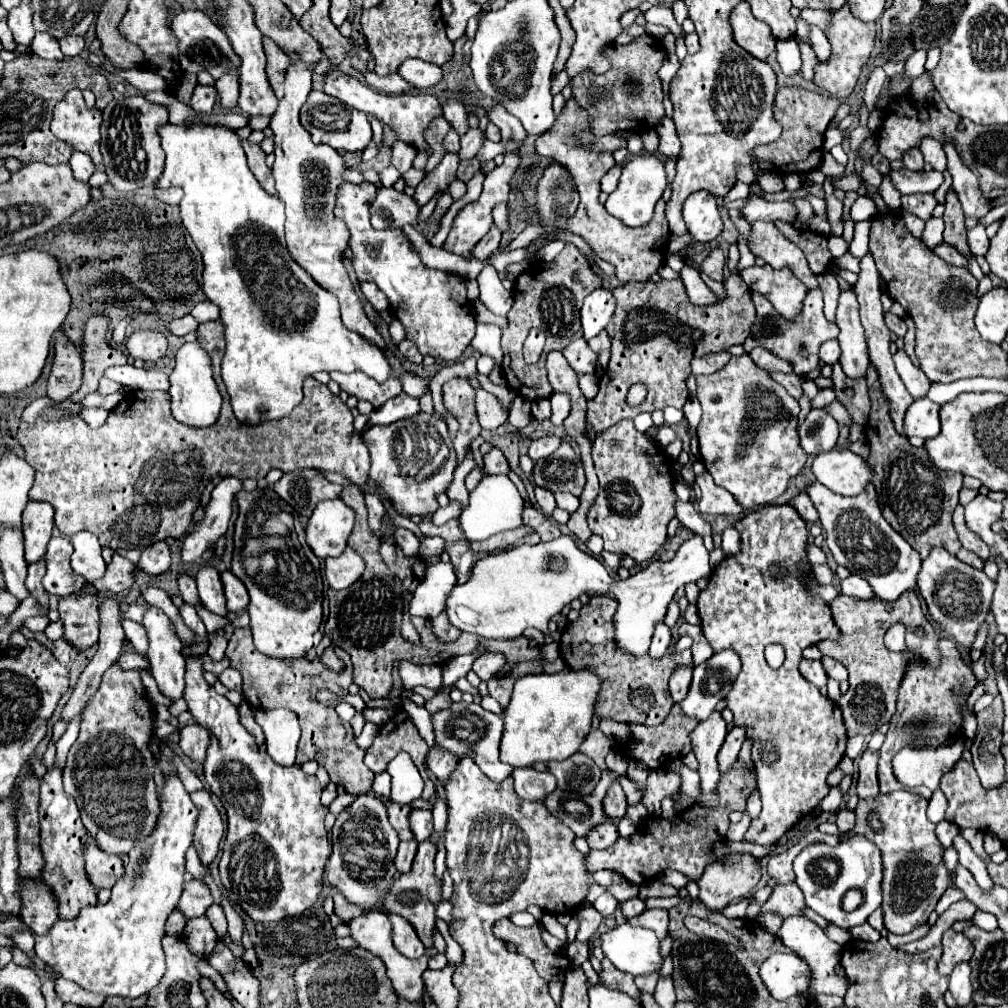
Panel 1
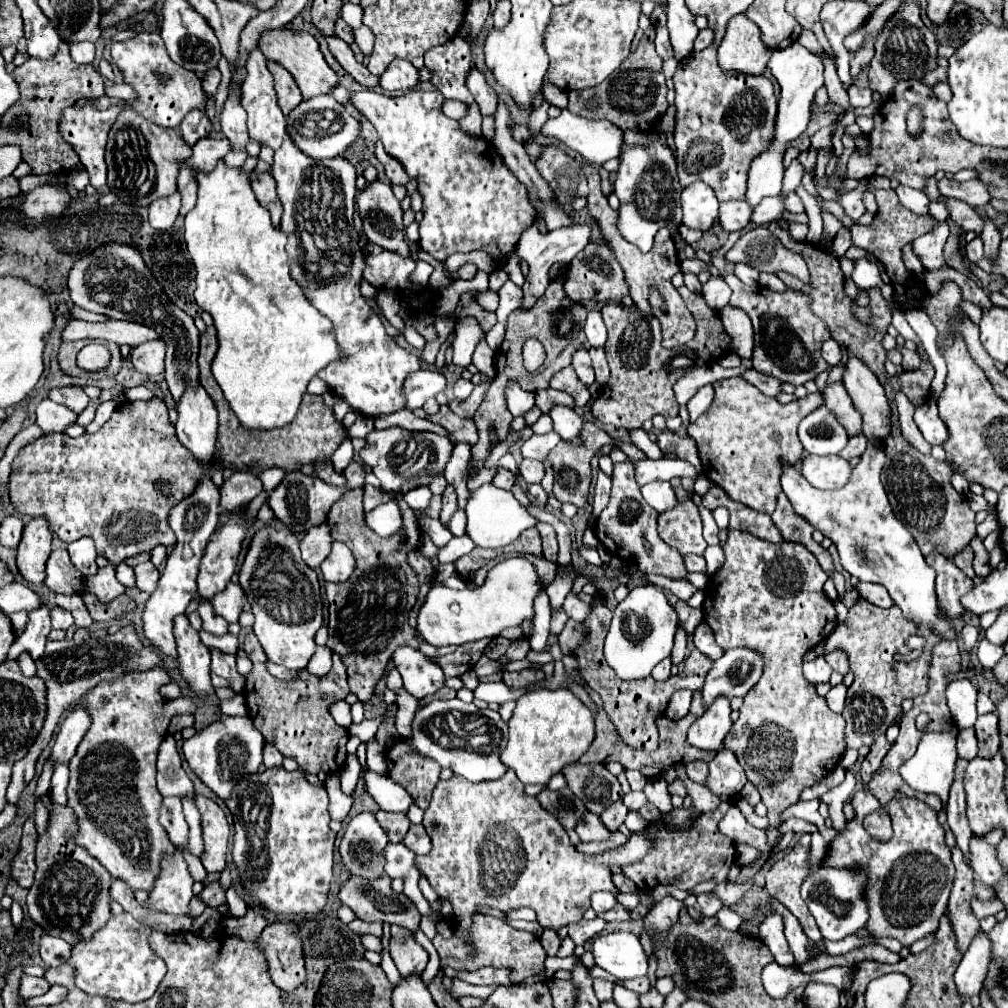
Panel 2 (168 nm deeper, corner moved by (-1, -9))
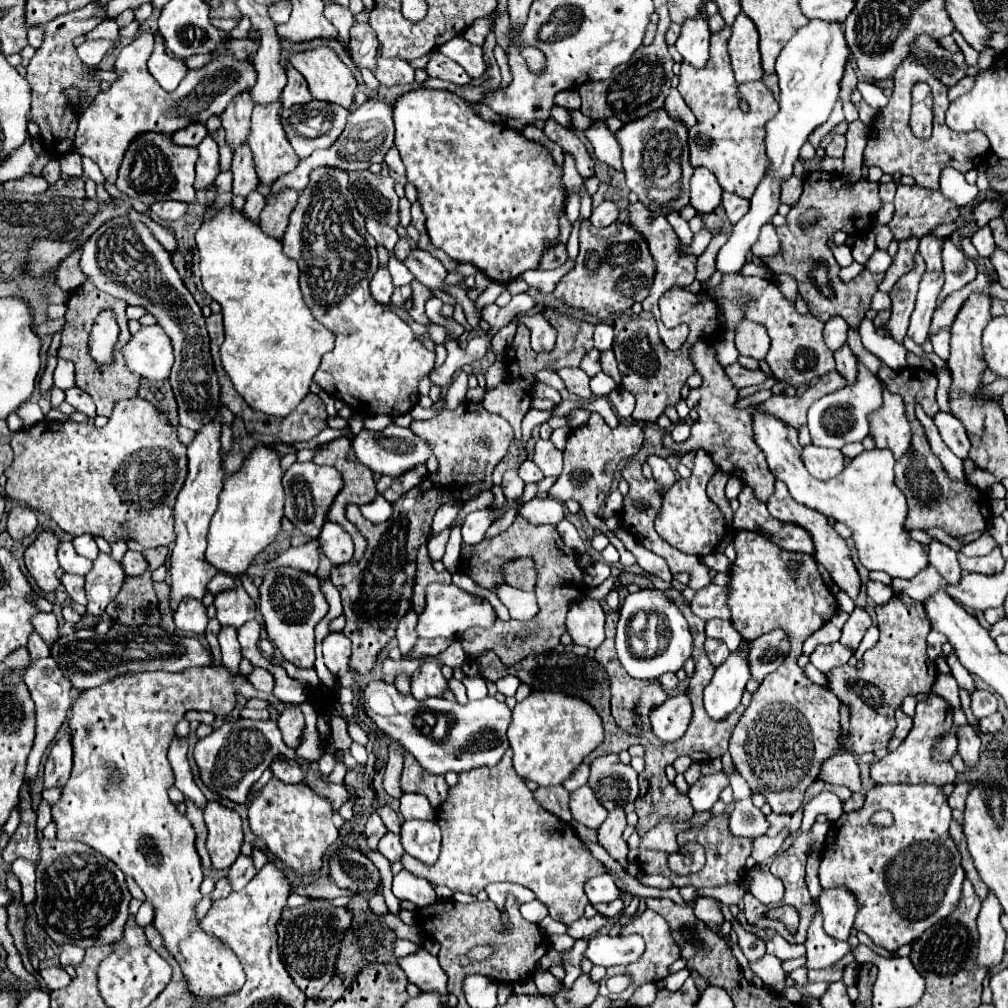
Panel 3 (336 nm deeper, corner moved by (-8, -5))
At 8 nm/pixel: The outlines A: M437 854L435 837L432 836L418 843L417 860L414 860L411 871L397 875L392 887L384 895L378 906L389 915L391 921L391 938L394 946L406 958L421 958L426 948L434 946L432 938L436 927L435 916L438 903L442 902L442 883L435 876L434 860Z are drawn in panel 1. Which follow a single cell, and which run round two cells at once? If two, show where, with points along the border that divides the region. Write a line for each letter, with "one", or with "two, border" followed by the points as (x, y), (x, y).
A: two, border (389, 915), (397, 913), (407, 920), (426, 947)

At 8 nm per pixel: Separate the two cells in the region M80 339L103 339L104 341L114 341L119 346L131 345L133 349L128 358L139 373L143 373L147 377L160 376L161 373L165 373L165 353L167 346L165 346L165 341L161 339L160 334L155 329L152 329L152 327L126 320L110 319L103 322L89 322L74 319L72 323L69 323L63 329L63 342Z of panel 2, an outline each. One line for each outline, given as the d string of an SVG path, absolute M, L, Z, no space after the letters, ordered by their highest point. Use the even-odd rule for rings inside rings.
M73 320L63 329L63 342L80 339L103 339L119 346L131 345L136 347L145 341L161 339L160 334L141 323L126 320L106 320L103 322L89 322Z
M162 339L145 341L133 347L129 361L144 376L160 376L165 373L165 353L167 346Z

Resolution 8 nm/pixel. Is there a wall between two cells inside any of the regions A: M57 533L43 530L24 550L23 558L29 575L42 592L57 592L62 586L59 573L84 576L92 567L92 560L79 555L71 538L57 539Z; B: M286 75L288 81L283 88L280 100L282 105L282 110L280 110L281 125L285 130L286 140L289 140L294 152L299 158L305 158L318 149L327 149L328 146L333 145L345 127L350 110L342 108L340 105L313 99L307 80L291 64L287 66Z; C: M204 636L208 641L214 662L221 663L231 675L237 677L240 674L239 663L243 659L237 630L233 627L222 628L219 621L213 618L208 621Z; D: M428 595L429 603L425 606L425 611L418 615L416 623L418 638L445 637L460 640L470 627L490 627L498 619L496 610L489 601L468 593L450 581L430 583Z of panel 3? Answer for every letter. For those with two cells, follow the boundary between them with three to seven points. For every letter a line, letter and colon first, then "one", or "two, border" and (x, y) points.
A: two, border (61, 539), (57, 546), (57, 559), (61, 570)
B: two, border (312, 100), (302, 104), (293, 104), (288, 108), (282, 109)
C: two, border (222, 628), (217, 635), (220, 662)
D: one

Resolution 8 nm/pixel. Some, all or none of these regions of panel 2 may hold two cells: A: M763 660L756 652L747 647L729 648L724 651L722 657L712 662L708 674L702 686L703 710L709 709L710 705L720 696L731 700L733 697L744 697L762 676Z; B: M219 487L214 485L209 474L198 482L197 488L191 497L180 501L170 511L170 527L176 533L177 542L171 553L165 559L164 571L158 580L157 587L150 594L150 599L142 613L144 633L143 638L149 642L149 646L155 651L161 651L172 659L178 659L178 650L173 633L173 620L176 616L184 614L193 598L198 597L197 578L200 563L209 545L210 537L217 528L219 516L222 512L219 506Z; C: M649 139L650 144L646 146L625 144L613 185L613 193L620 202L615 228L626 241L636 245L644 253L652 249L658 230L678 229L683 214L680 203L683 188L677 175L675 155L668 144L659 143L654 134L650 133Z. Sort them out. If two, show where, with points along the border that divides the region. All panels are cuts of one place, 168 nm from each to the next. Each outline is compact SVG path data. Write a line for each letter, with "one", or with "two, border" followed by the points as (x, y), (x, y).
A: one
B: one
C: one

